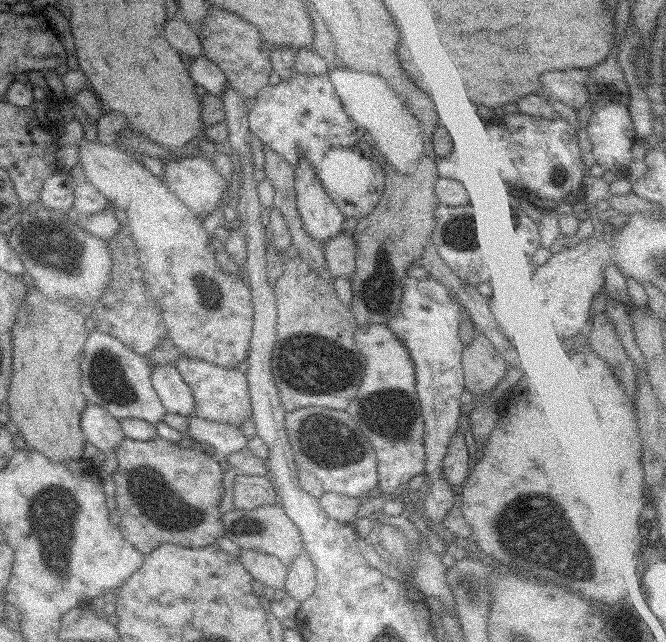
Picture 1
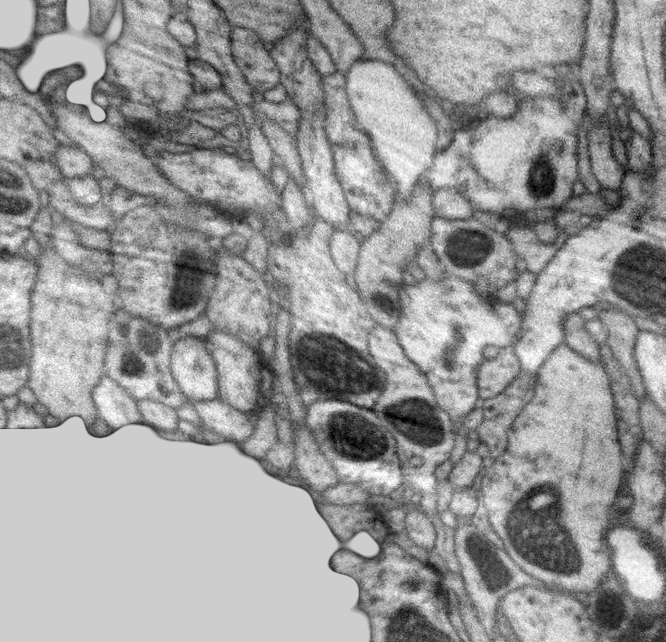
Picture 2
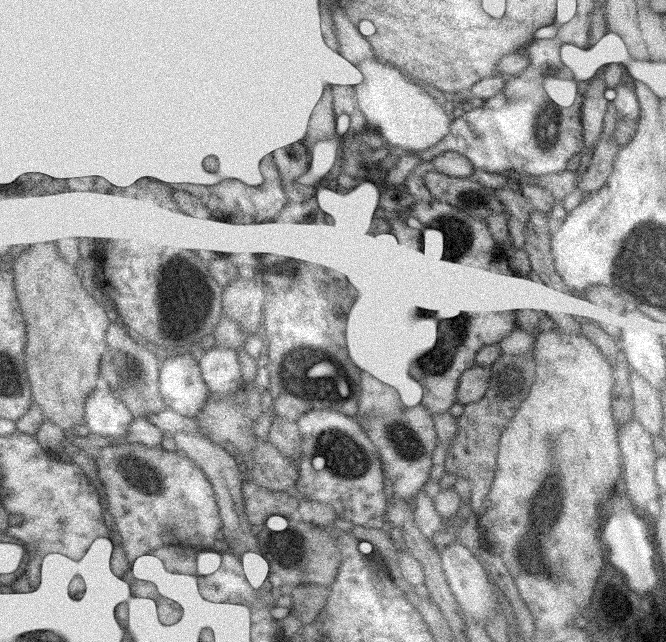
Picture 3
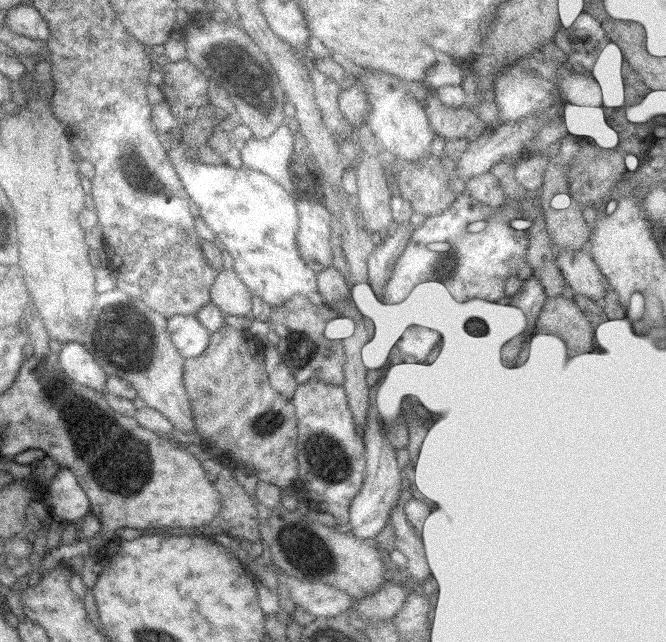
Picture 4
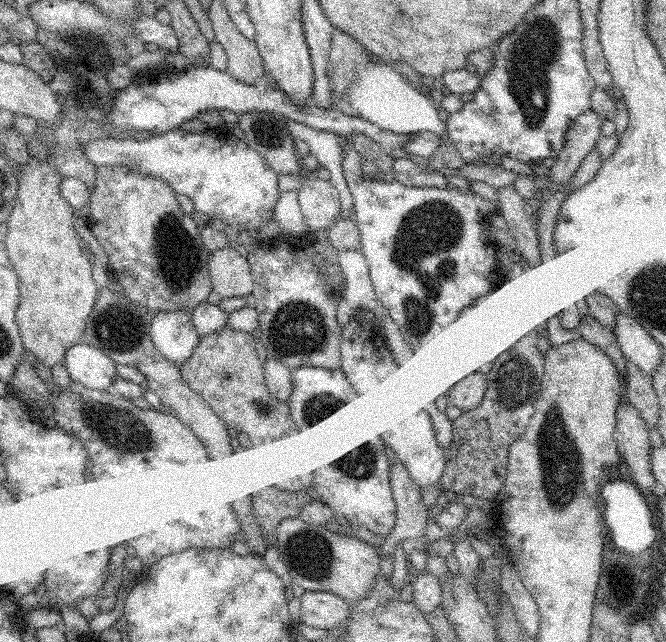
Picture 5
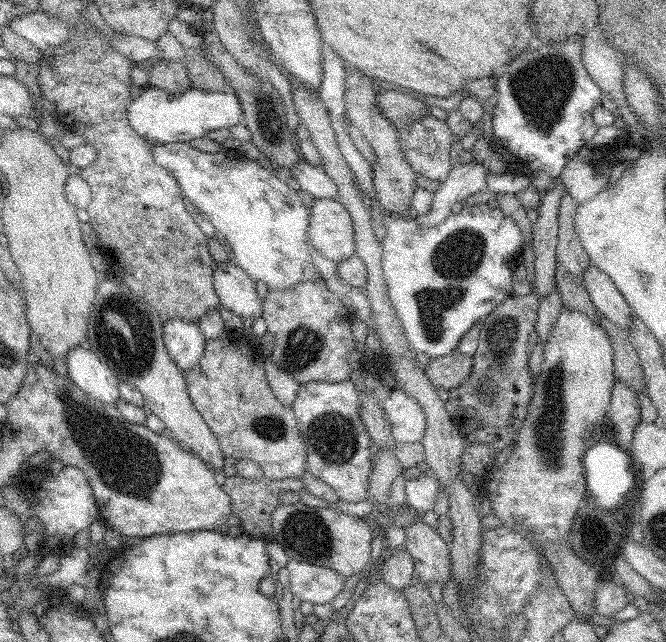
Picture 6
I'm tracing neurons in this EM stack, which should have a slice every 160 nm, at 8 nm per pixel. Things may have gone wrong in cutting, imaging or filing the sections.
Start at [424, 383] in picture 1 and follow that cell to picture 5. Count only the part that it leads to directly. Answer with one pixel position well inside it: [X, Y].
[427, 249]

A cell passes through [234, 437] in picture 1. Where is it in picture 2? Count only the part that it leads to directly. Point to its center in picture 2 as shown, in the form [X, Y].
[217, 416]

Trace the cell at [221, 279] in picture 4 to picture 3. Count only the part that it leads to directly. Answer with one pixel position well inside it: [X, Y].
[242, 299]

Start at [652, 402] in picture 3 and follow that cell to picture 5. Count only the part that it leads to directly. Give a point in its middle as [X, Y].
[639, 388]

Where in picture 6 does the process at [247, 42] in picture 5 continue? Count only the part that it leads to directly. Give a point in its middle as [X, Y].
[230, 27]

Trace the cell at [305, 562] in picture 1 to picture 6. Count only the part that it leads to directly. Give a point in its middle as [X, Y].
[310, 582]

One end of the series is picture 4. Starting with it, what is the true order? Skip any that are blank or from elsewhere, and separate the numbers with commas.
4, 6, 5, 3, 2, 1

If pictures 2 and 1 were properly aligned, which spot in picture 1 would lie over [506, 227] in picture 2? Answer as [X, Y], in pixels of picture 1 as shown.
[526, 203]

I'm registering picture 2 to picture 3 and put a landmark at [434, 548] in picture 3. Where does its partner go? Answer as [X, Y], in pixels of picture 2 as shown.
[439, 517]

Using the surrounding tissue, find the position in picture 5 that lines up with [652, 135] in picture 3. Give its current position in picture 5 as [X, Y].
[642, 143]

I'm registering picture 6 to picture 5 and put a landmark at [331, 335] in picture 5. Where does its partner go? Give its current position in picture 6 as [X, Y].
[344, 354]

